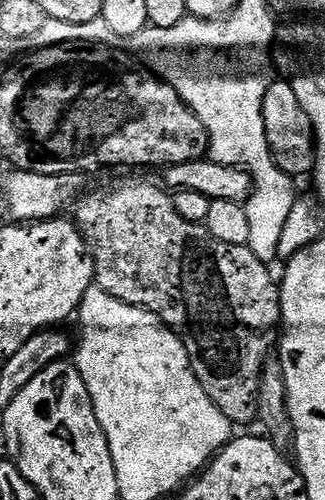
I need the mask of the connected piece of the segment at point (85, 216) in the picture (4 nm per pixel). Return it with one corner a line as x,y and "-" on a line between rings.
130,177
127,181
112,186
111,189
98,189
95,193
87,192
79,197
73,206
73,220
78,228
84,231
86,244
90,246
90,255
94,258
94,279
97,288
124,303
147,309
149,313
160,318
169,329
173,329
174,334
184,343
192,371
196,375
200,387
204,387
204,391
208,391
208,399
212,399
212,403
216,403
216,407
220,407
223,415
235,426
246,425
250,420
253,422
258,415
260,375
264,363
275,348
276,334
282,324
282,290
276,277
270,274
271,266
261,262
250,250
249,245
220,243
220,239
213,237
206,230
205,225
188,223
188,219
184,219
184,215
180,215
180,211
176,211
173,196
159,182
158,185
154,181
141,181
138,177

